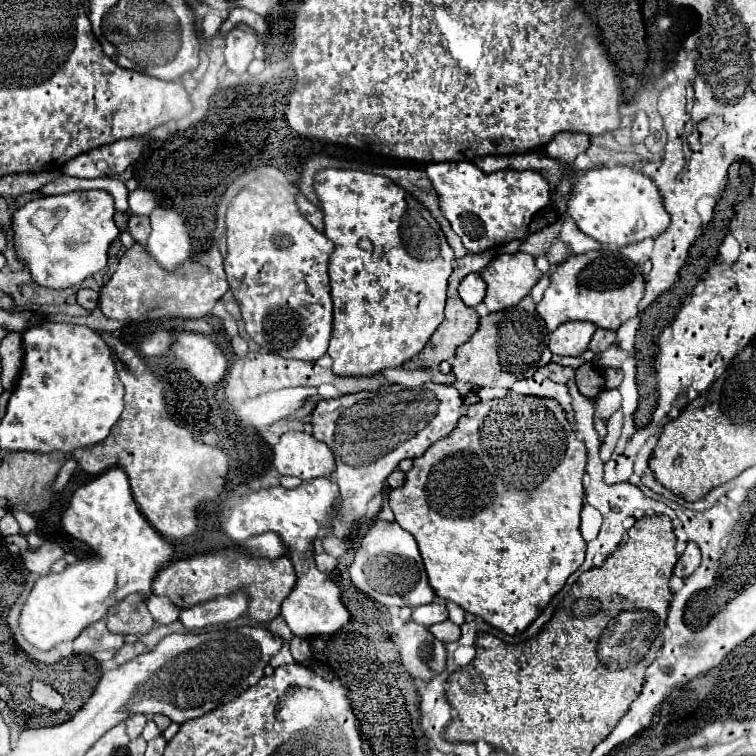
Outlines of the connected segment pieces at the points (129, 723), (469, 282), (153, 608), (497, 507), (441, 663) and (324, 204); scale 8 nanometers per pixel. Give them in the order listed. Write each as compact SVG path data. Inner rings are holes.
M133 714L133 716L129 716L129 718L125 720L128 736L137 738L137 736L143 732L147 724L145 722L147 722L147 718L145 718L143 714Z
M469 274L463 278L459 286L459 296L467 308L477 308L477 304L485 298L485 282L481 280L481 274Z
M151 594L151 596L147 598L147 608L149 608L153 620L159 622L159 624L171 624L171 622L175 622L177 616L179 616L179 612L181 612L181 610L179 610L177 606L173 606L167 598L155 596L155 594Z
M509 392L507 396L503 396L503 398L493 398L493 400L489 400L489 402L479 402L479 404L473 404L473 406L467 406L465 408L465 412L463 412L463 416L461 416L461 420L459 420L459 424L457 424L457 428L453 430L453 434L449 434L447 438L443 438L443 440L437 440L423 456L419 456L419 458L415 458L413 460L413 468L407 472L407 480L405 480L405 484L401 486L401 488L395 488L395 490L391 490L389 492L389 506L391 506L391 510L393 510L393 514L395 514L395 522L397 524L401 524L407 532L411 532L413 534L413 538L417 540L417 544L419 544L419 552L421 552L421 556L423 556L423 564L425 564L425 570L427 570L427 576L429 576L429 584L431 584L431 588L435 590L435 594L439 596L439 598L443 598L443 600L451 600L451 602L455 602L457 606L461 606L463 610L467 610L467 612L471 612L471 614L475 614L475 616L481 616L481 618L485 618L485 622L487 624L491 624L491 626L495 626L495 628L499 628L499 630L503 630L505 634L519 634L519 632L523 632L539 614L541 614L541 610L549 604L549 600L565 586L565 582L567 582L567 578L583 564L583 558L585 558L585 540L581 538L581 532L579 532L579 512L581 512L581 506L583 506L583 484L581 484L581 480L583 480L583 474L585 474L585 462L587 462L587 450L585 450L585 444L581 442L581 440L577 440L577 434L575 434L575 430L573 430L573 426L569 424L569 420L567 420L567 414L565 414L565 410L563 410L563 406L557 402L557 400L553 400L553 398L539 398L539 396L523 396L523 394L515 394L515 392Z
M413 620L405 622L397 638L401 662L411 676L429 680L445 668L445 646L425 626Z
M323 170L315 176L315 194L321 202L323 222L325 222L325 236L335 244L335 252L329 260L329 280L331 280L331 298L333 298L333 336L329 342L329 356L333 358L333 372L339 376L365 376L365 374L377 374L385 368L401 366L403 362L415 358L423 346L427 344L427 338L439 328L443 318L443 306L445 306L445 290L447 290L447 278L453 272L453 250L447 244L447 238L443 236L441 224L433 218L433 214L417 200L413 194L403 190L401 186L395 186L391 178L359 172L359 170Z

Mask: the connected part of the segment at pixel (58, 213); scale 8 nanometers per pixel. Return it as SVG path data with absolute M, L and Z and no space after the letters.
M87 190L75 204L71 204L71 210L53 210L53 226L49 232L41 232L29 222L39 208L41 198L31 200L11 218L15 256L29 270L35 284L49 290L65 290L105 268L109 244L119 236L119 230L113 222L115 202L111 194L103 190Z

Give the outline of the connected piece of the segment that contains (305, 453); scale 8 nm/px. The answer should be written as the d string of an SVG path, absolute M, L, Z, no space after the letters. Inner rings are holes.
M287 432L273 448L273 466L279 474L311 480L331 474L335 458L329 446L325 442L315 440L311 434Z

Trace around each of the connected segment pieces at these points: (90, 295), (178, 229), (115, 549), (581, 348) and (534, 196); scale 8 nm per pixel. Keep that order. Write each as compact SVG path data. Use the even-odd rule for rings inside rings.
M77 290L77 304L83 306L85 310L95 310L97 308L97 302L99 302L99 294L95 290Z
M155 208L151 214L151 236L147 250L165 268L175 270L191 254L191 240L185 234L185 226L169 226L169 210Z
M111 468L73 492L73 504L63 514L63 528L77 540L91 544L95 556L69 564L59 574L41 576L19 616L23 636L39 650L77 638L91 622L107 616L107 610L129 594L151 594L155 572L171 562L175 546L165 540L139 512L129 481L121 468Z
M565 322L549 334L549 350L559 356L579 356L587 350L595 330L591 322Z
M431 162L427 176L439 194L445 218L473 254L527 238L533 216L551 202L549 184L539 174L509 174L507 170L485 174L473 162Z

